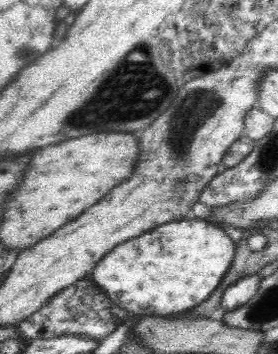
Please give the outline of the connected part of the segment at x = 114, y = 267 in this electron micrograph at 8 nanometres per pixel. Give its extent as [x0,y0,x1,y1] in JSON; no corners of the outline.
[89,217,235,316]

